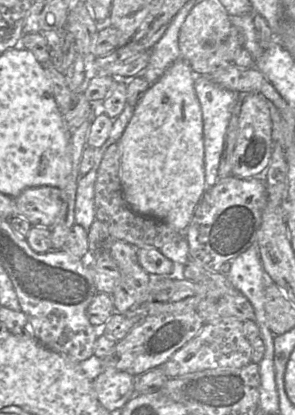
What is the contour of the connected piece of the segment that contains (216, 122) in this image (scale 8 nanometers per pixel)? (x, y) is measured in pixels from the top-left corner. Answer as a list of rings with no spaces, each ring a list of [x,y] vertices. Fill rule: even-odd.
[[[195,76],[195,83],[194,83],[194,88],[195,88],[195,92],[196,92],[196,96],[200,102],[200,106],[201,106],[201,110],[202,110],[202,119],[203,119],[203,141],[204,141],[204,169],[205,169],[205,191],[208,191],[209,189],[211,189],[218,181],[218,168],[219,168],[219,164],[220,164],[220,159],[221,159],[221,155],[223,152],[223,147],[224,147],[224,142],[225,142],[225,136],[226,136],[226,131],[233,113],[233,110],[238,102],[239,99],[239,95],[245,95],[245,94],[238,94],[234,91],[225,89],[221,86],[219,86],[218,84],[214,83],[211,79],[209,79],[207,76]]]

